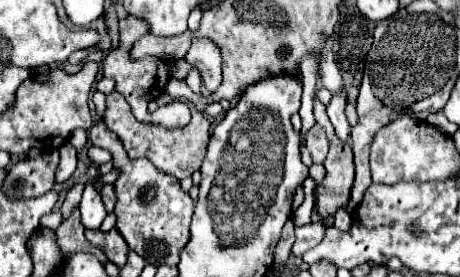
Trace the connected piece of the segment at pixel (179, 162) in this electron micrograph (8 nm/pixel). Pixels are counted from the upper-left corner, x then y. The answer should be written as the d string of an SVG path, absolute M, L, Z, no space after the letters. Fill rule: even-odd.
M112 91L108 95L108 111L104 115L104 123L110 131L114 131L120 137L120 141L124 143L124 149L126 149L130 159L146 157L152 163L156 163L156 169L160 169L160 171L176 177L178 181L182 181L186 177L192 177L192 173L200 169L200 165L206 157L208 141L210 141L210 121L190 101L186 101L186 105L192 111L192 121L188 125L180 127L180 129L168 129L168 127L162 127L162 125L152 125L152 123L138 121L132 115L130 105L124 99L124 95L120 95L118 91Z

